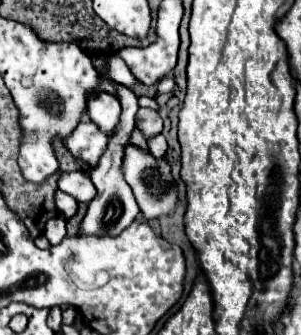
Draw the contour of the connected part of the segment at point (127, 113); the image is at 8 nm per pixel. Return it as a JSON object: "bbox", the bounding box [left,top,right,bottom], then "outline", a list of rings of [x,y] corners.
{"bbox":[80,85,140,237],"outline":[[[114,85],[114,87],[118,89],[122,115],[120,115],[118,127],[114,129],[114,133],[108,139],[106,151],[102,153],[98,165],[90,171],[90,179],[94,183],[94,187],[98,189],[98,195],[88,205],[88,213],[86,213],[86,217],[84,217],[82,225],[80,225],[80,235],[112,235],[114,237],[114,235],[122,233],[136,219],[136,215],[140,213],[140,209],[136,205],[136,199],[132,195],[132,189],[130,189],[130,185],[126,185],[124,173],[122,173],[122,155],[124,155],[124,147],[128,145],[132,129],[134,129],[134,117],[136,117],[136,111],[138,111],[138,99],[128,87],[122,87],[122,85]]]}

